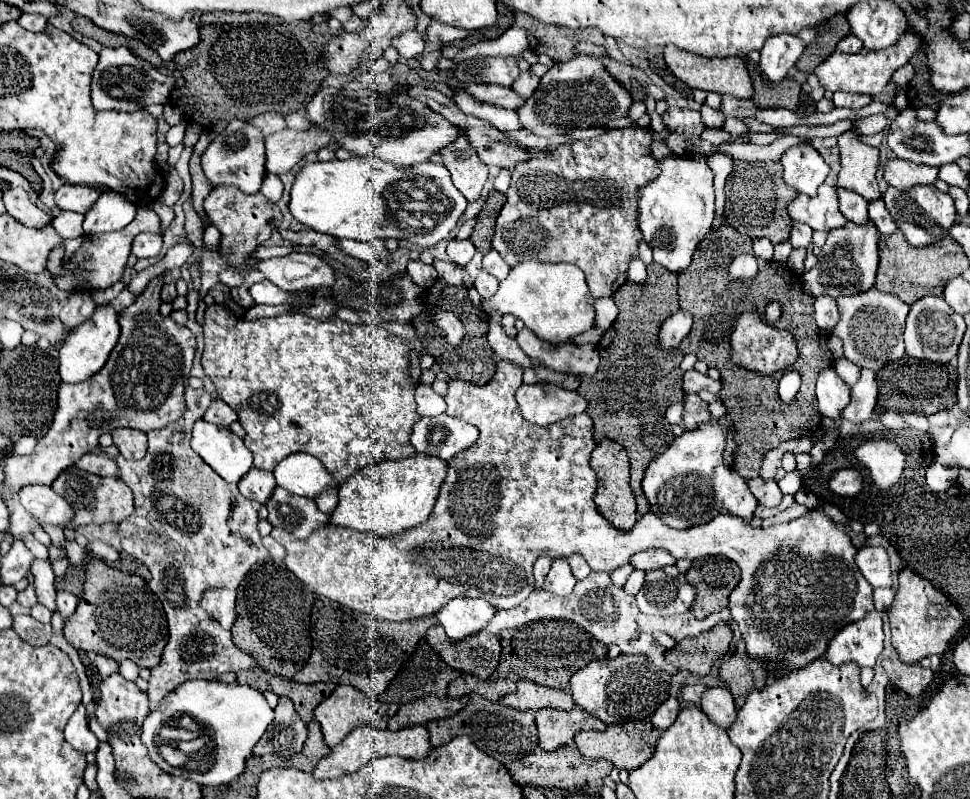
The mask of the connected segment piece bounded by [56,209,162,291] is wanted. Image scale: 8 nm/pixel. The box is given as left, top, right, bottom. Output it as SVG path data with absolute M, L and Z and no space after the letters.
M138 209L136 217L132 223L128 223L124 229L120 231L114 231L114 233L104 233L104 235L90 235L84 245L74 253L72 261L64 263L62 267L66 269L66 275L64 277L56 277L56 285L64 291L74 291L78 287L88 287L90 291L96 291L96 289L104 289L104 287L110 287L112 283L116 283L120 277L122 277L122 271L126 267L126 261L128 261L128 255L130 255L130 249L132 249L132 241L138 233L144 233L144 231L150 231L150 233L162 233L162 223L160 223L160 217L150 211L150 209Z

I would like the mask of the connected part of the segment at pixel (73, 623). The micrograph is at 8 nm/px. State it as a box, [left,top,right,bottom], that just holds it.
[64,559,168,669]

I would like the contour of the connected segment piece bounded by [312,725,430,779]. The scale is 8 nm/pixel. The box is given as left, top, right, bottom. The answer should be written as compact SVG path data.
M370 725L358 727L354 729L346 741L338 743L332 753L328 757L324 757L316 769L314 769L314 777L316 779L336 779L342 775L350 775L354 771L358 771L362 765L366 765L370 759L378 759L378 757L386 757L386 755L398 755L404 759L424 759L430 751L430 741L428 741L428 731L422 725L414 725L414 727L404 727L400 731L378 731Z

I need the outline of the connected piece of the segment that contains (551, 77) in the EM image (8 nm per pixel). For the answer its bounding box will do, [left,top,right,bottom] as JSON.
[516,55,630,137]

